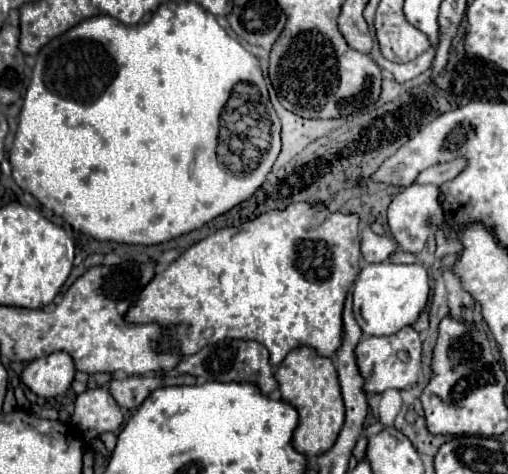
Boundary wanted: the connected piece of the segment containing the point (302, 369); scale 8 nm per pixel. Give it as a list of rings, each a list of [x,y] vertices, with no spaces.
[[[300,344],[278,366],[276,380],[280,384],[282,400],[292,404],[300,414],[300,424],[294,432],[294,448],[306,454],[308,458],[326,452],[334,444],[344,424],[344,402],[340,396],[338,372],[334,368],[332,358],[320,356],[308,344]]]

